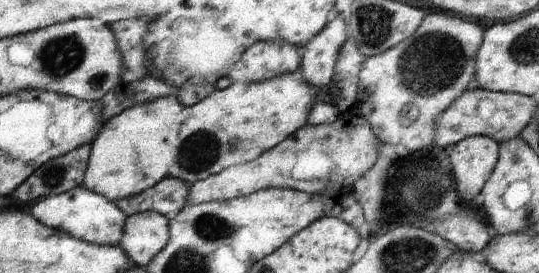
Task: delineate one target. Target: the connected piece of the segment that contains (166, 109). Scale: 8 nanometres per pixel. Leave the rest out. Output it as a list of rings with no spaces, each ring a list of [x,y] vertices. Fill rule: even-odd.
[[[167,95],[167,97],[157,97],[139,105],[133,105],[104,122],[101,131],[92,141],[82,186],[89,191],[104,195],[111,201],[117,201],[117,199],[139,195],[163,179],[173,178],[177,155],[181,155],[181,109],[183,107],[185,105],[176,96]]]

